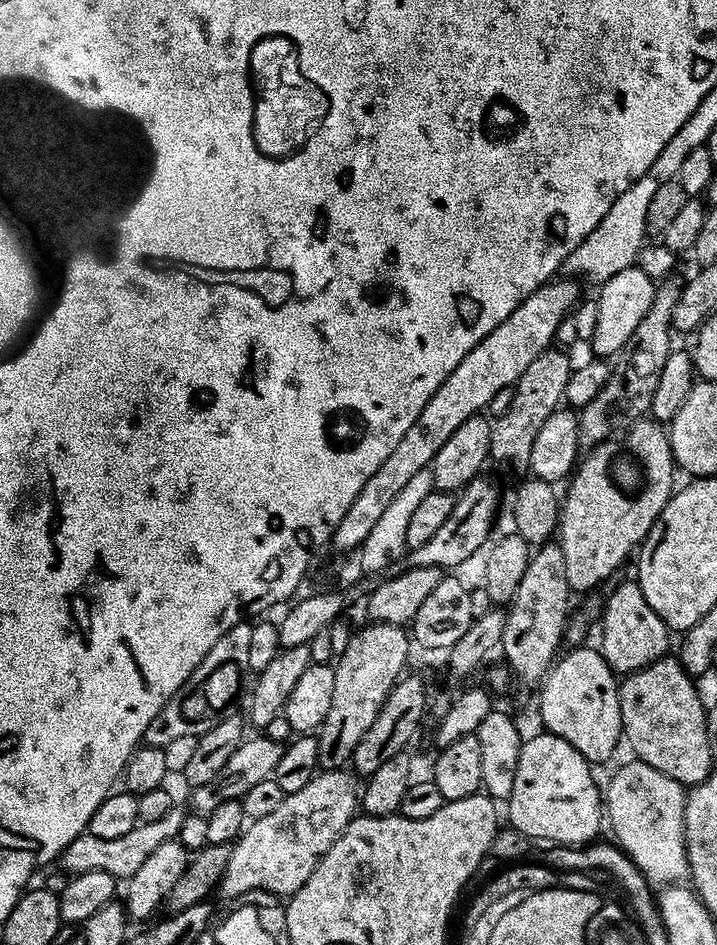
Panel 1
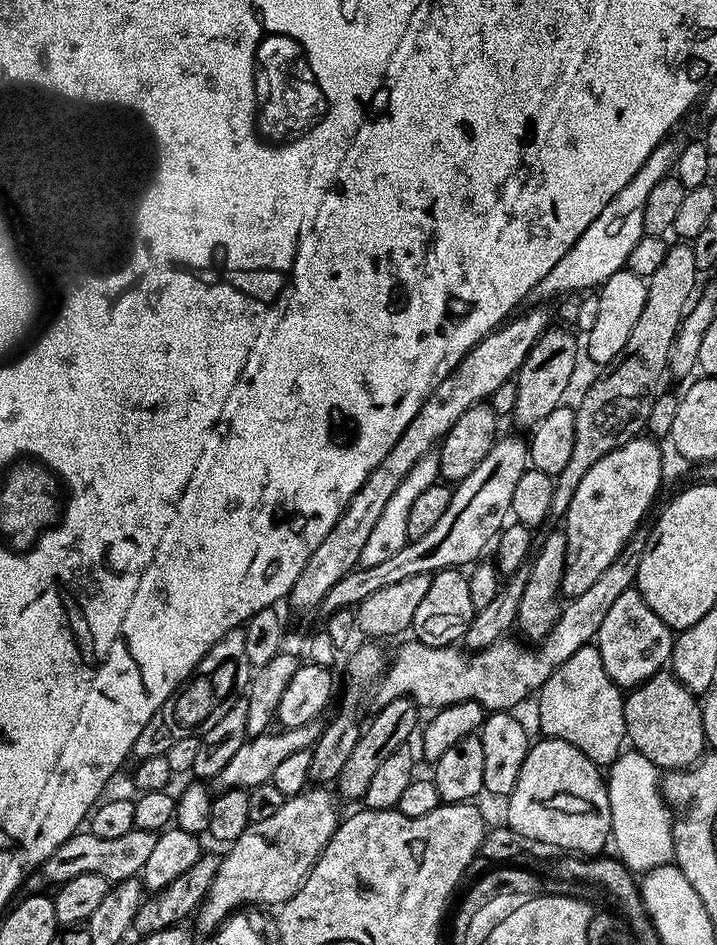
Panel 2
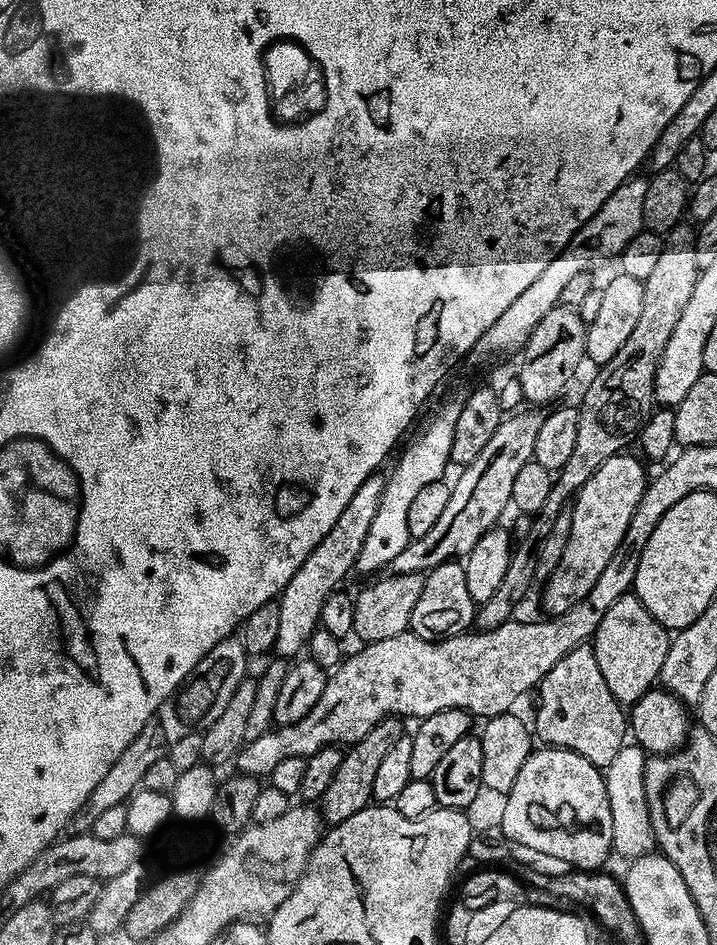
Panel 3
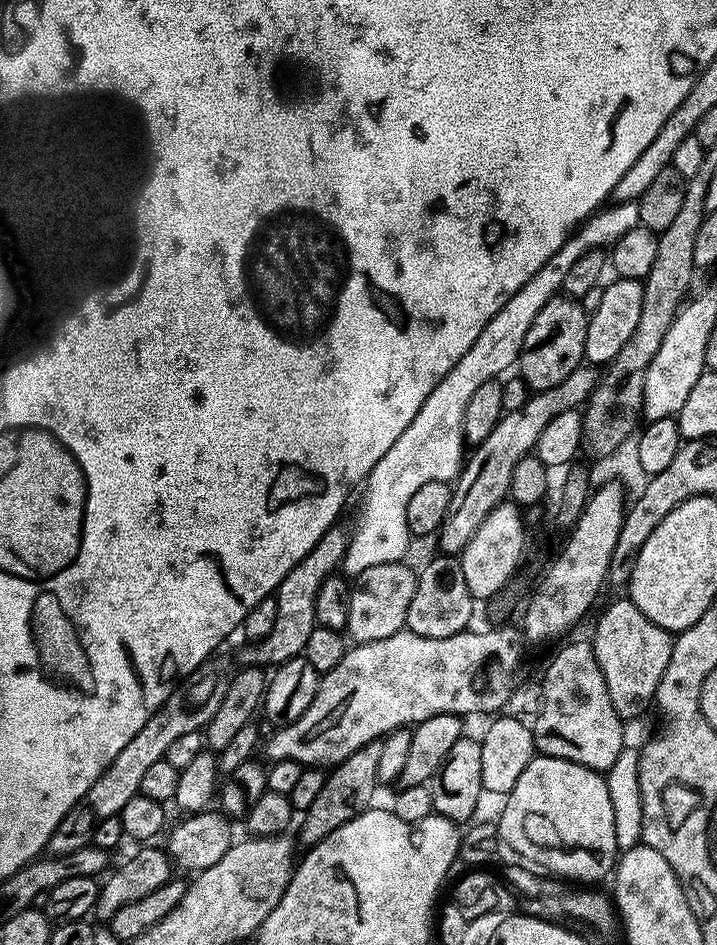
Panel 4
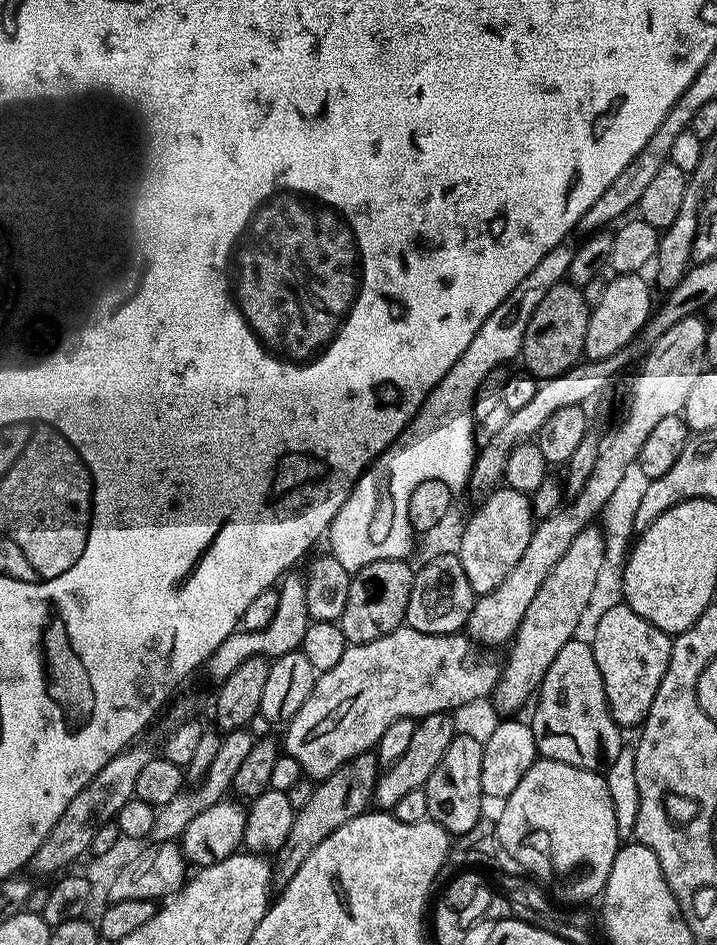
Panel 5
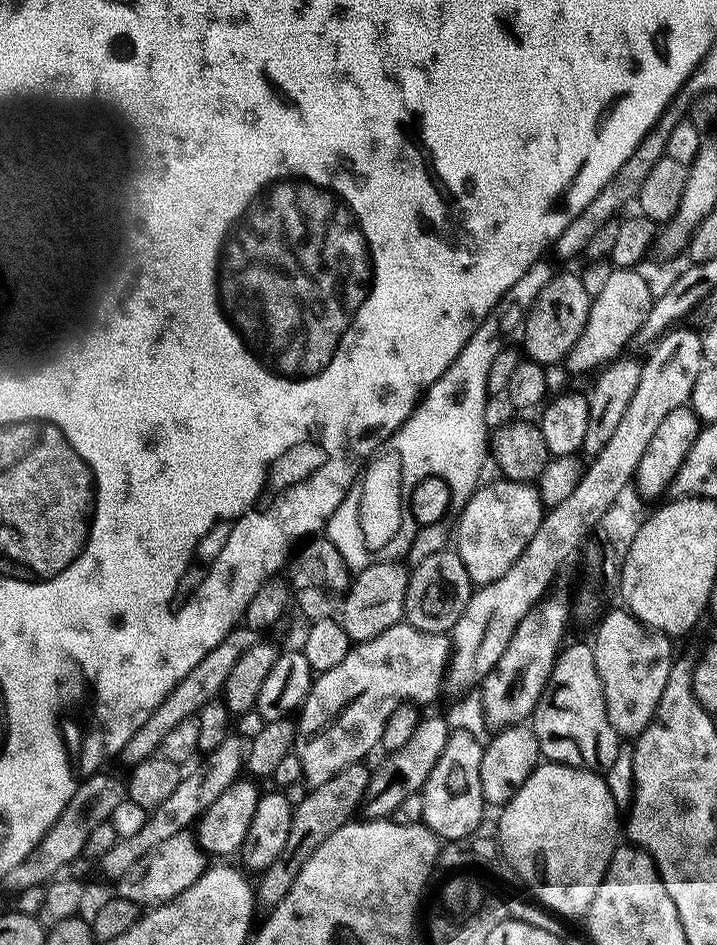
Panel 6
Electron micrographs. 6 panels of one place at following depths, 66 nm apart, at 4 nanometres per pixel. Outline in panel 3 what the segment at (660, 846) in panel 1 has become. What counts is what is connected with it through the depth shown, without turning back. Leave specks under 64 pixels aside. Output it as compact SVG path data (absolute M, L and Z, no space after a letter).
M635 742L625 743L618 750L614 762L603 769L606 782L606 798L610 798L610 826L612 827L612 851L618 857L635 858L649 855L654 848L650 810L644 785L644 761L646 753Z

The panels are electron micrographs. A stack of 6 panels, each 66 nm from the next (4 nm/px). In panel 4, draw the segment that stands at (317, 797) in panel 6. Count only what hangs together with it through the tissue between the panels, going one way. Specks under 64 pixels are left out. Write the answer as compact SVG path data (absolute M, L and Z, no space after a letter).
M378 739L354 750L350 758L346 758L328 772L326 786L322 786L318 799L302 813L301 820L304 821L300 824L300 836L305 840L305 845L316 844L322 838L334 834L338 826L346 826L346 822L368 811L378 791L378 761L381 755L382 739Z

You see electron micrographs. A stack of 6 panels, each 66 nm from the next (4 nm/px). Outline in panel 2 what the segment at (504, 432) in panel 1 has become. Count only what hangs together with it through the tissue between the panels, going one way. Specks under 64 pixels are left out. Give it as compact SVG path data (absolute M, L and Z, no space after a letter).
M552 326L544 332L536 345L526 354L520 371L514 379L518 386L518 402L514 413L517 420L525 430L535 428L550 410L561 407L565 403L564 391L576 372L576 340L571 336L572 332L567 327Z

